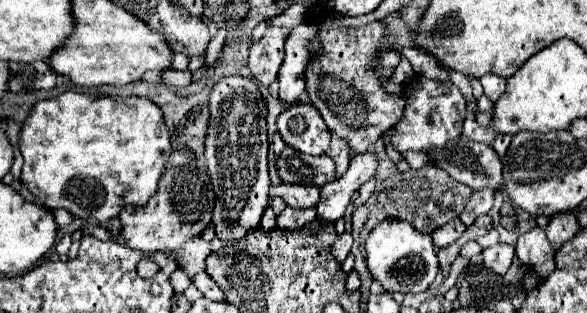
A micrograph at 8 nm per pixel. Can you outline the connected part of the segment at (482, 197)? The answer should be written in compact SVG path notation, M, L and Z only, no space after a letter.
M477 190L477 192L473 192L469 204L465 206L465 210L459 216L465 226L473 224L473 220L477 216L483 216L483 214L487 214L491 210L491 206L493 206L493 194L495 194L493 190Z

